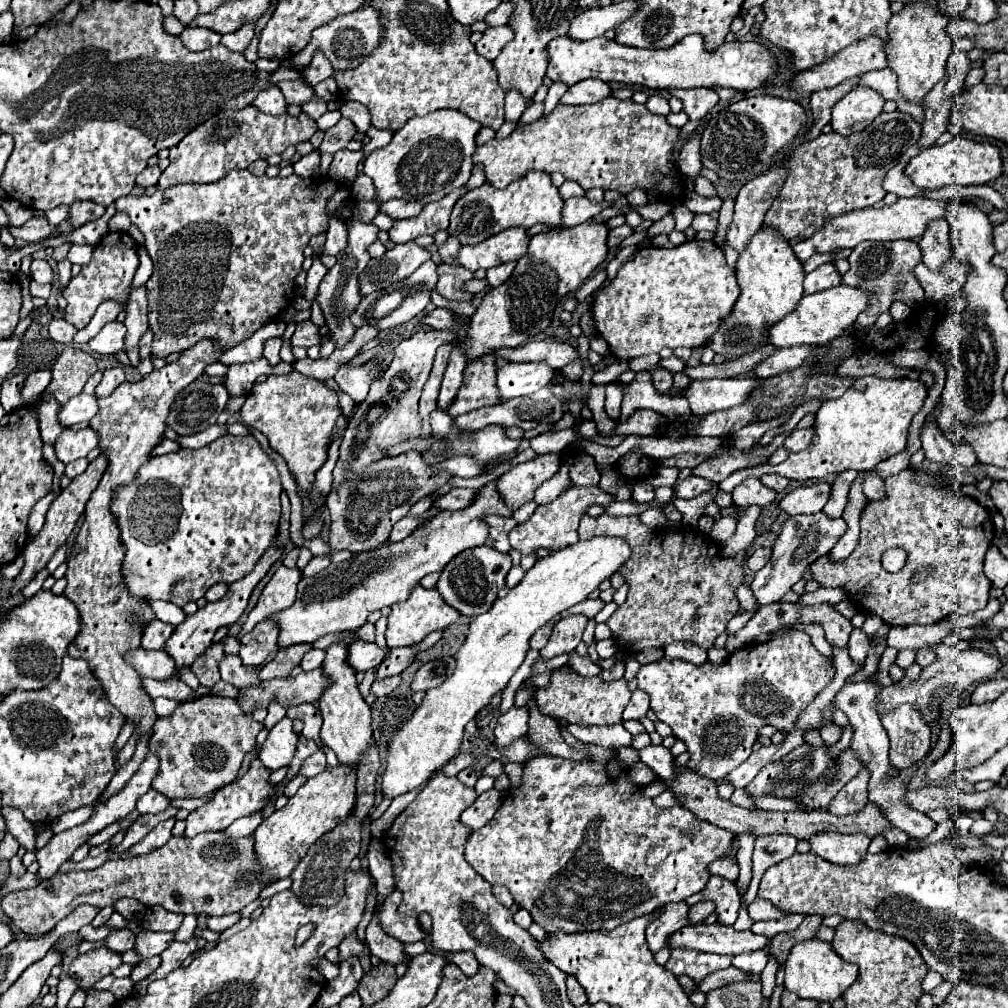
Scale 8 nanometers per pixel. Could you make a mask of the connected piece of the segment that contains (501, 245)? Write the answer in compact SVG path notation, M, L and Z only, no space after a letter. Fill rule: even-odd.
M506 229L478 243L476 247L464 245L458 253L458 259L460 259L460 265L464 265L470 271L490 269L524 257L528 243L530 243L530 237L526 229Z

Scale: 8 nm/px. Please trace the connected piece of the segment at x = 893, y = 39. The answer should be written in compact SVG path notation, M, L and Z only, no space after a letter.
M928 3L906 5L900 13L892 15L888 23L888 67L896 71L898 91L908 103L922 107L924 97L944 77L946 61L954 51L952 39L946 33L946 25L948 19Z

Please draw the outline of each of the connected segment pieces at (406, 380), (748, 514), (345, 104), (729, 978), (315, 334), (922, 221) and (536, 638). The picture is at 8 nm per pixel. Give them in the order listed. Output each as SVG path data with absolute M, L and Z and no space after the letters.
M434 331L434 333L416 333L414 337L402 341L394 349L394 359L386 373L376 379L370 385L370 393L366 401L362 401L350 419L344 439L340 443L340 459L334 469L334 483L332 485L342 485L344 477L348 473L364 473L364 469L386 455L386 447L394 447L402 441L416 439L420 435L420 419L418 419L418 401L420 401L420 391L424 383L428 381L432 361L436 355L436 349L444 341L454 341L456 333L446 333L446 331Z
M728 507L720 510L724 515L734 515L738 519L738 529L732 535L732 539L724 541L722 553L724 557L732 557L738 551L746 551L750 547L750 543L756 537L756 521L760 517L760 507L748 507L748 509L740 509L740 507Z
M342 101L340 103L340 113L346 119L350 119L356 125L358 131L362 131L362 133L368 131L368 127L370 127L370 113L368 113L368 109L364 105L354 103L354 101Z
M728 967L728 969L722 969L722 971L708 975L696 987L698 987L698 991L712 991L712 989L718 989L718 987L724 987L724 985L730 985L730 983L736 983L736 981L744 981L744 979L750 981L750 973L744 973L736 967Z
M304 321L296 325L296 333L292 337L292 345L298 347L312 347L312 345L320 345L322 335L320 335L320 327L314 325L312 321Z
M924 195L920 197L904 197L898 199L894 205L890 207L882 207L882 209L858 209L854 213L846 213L840 217L830 219L824 229L816 231L810 239L804 239L800 243L794 245L794 253L796 257L804 263L808 261L814 253L830 253L836 251L840 247L856 247L860 241L896 241L896 239L914 239L920 237L924 233L924 229L928 227L930 221L934 219L944 219L944 209L948 207L946 199L928 199Z
M542 627L540 631L536 631L536 633L530 637L530 649L534 649L534 651L544 649L544 645L548 643L548 639L550 639L550 627Z

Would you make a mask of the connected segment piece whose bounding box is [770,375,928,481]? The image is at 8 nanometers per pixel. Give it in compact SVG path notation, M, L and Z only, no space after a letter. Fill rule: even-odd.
M876 375L860 377L838 399L828 399L816 413L816 435L808 449L792 453L784 463L772 465L770 473L780 473L788 479L822 479L842 471L872 469L880 461L908 447L908 429L916 413L920 413L928 387L922 381L908 377L882 379Z

